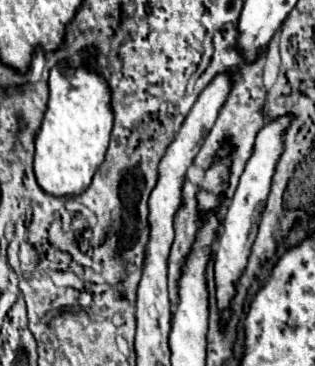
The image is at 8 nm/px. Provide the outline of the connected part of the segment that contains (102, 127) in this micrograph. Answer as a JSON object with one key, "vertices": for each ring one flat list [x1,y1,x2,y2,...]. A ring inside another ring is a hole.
{"vertices":[[58,64,50,70,50,100,48,100,48,110,44,114,42,128,36,136,36,154,34,154,34,176,38,186,50,194,50,196,76,196,82,194,90,182,92,176,96,174,98,166,104,160,110,132,112,132,112,120,114,114,110,110,110,92,104,84,104,78,100,78,94,70,92,64,82,66,78,70,66,70,64,64]]}

